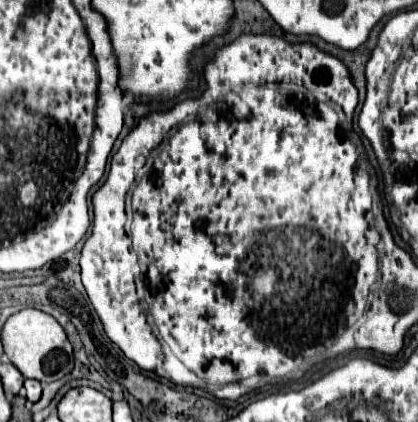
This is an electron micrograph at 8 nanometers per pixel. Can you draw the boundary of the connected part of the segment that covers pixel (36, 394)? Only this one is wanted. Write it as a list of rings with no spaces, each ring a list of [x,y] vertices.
[[[26,379],[24,381],[24,389],[26,389],[26,397],[28,397],[28,401],[38,401],[40,399],[40,393],[42,393],[42,389],[40,389],[40,383],[36,381],[36,379]]]

